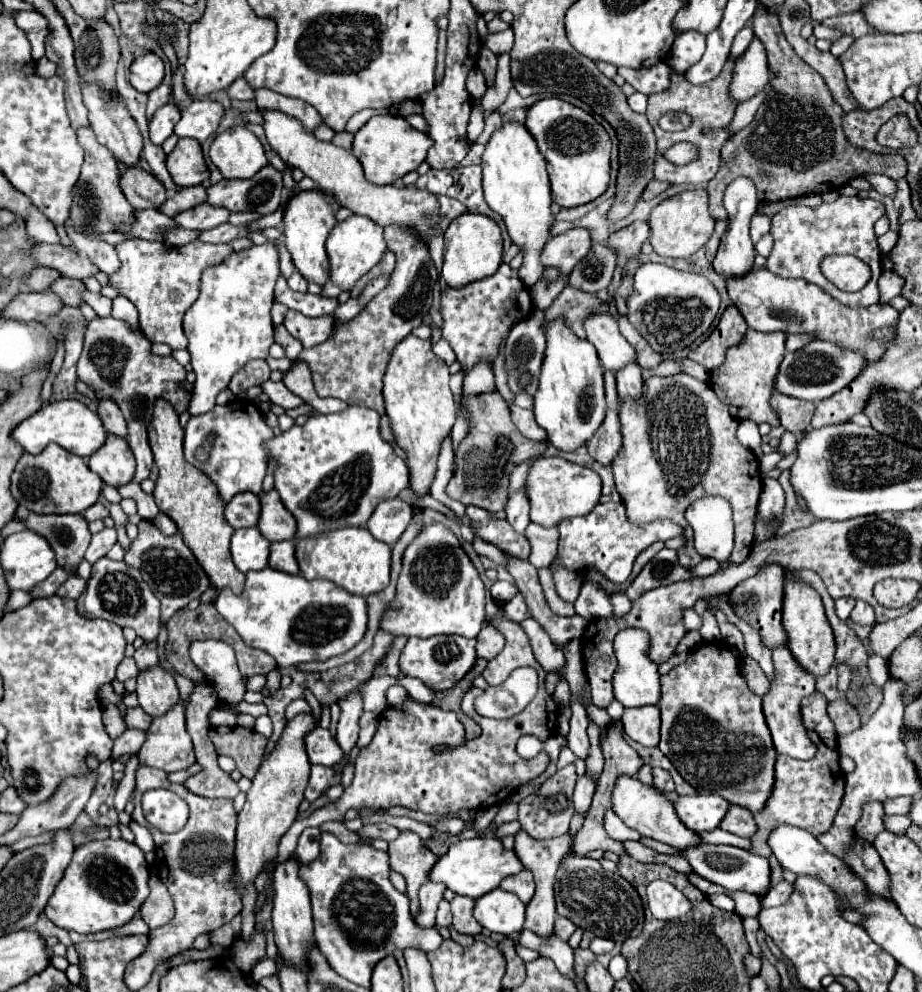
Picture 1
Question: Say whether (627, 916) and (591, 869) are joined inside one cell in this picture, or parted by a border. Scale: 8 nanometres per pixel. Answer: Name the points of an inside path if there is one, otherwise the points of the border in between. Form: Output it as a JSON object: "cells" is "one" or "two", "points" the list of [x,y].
{"cells":"one","points":[[606,892]]}

